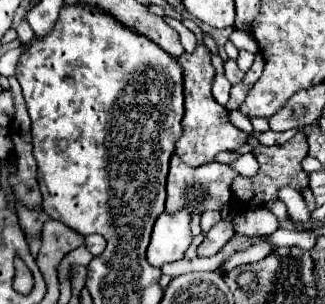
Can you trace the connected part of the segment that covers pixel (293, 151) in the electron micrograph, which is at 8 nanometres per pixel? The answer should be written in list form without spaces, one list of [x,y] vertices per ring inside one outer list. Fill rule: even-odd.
[[[297,132],[289,142],[277,146],[277,148],[253,148],[253,156],[257,158],[259,162],[259,172],[253,176],[253,178],[243,178],[243,176],[237,176],[233,180],[233,202],[237,198],[237,204],[239,206],[247,206],[247,208],[259,208],[263,206],[265,202],[269,200],[275,200],[275,192],[283,186],[291,186],[295,190],[303,190],[309,186],[309,174],[301,168],[301,160],[307,156],[307,150],[309,150],[309,144],[307,144],[307,136],[303,132]]]

